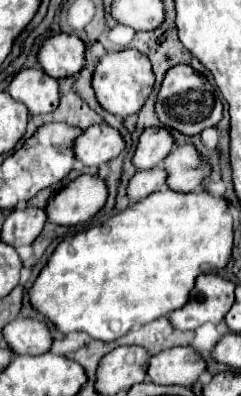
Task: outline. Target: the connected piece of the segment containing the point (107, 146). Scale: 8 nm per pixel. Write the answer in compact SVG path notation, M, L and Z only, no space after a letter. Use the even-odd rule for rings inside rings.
M106 122L90 126L74 142L74 154L84 166L100 166L102 162L116 158L124 148L126 142L120 130L112 128Z

